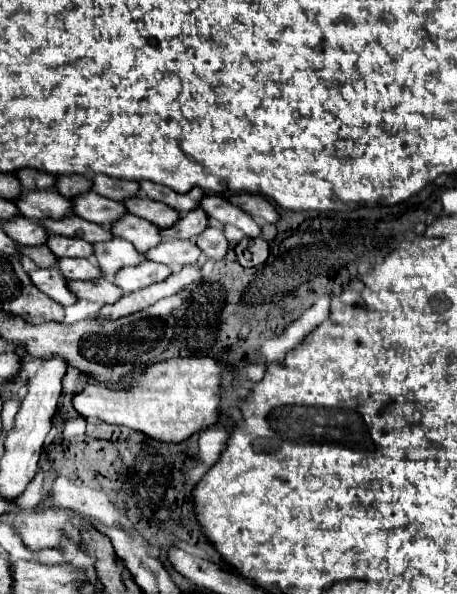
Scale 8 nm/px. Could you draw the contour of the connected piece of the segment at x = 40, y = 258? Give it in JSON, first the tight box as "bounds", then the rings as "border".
{"bounds":[19,245,57,267],"border":[[[39,245],[39,247],[19,247],[19,251],[29,257],[35,265],[39,267],[55,267],[57,263],[57,255],[51,253],[51,249],[47,245]]]}

